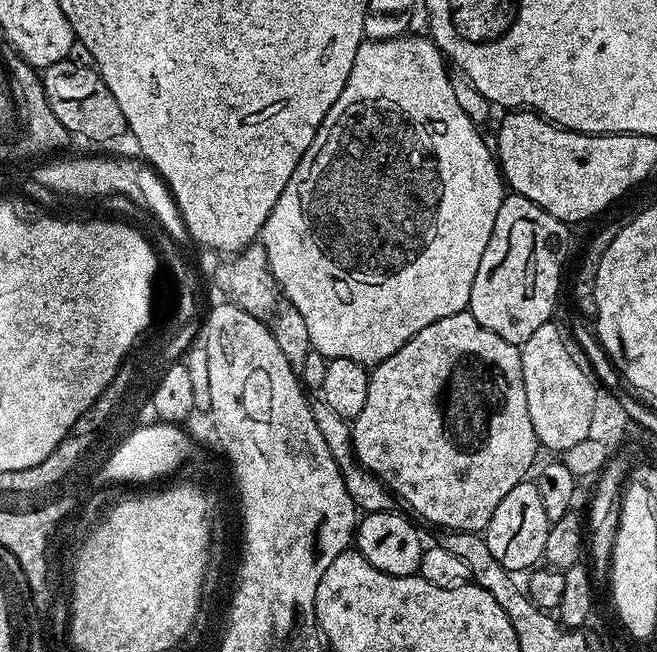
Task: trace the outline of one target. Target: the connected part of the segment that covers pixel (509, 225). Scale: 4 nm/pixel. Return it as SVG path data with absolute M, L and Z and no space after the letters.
M505 195L502 206L498 206L498 218L494 218L490 242L482 250L474 286L470 286L467 311L486 330L506 338L506 342L522 346L531 340L538 326L553 319L560 275L568 256L568 232L569 225L530 202L530 198Z

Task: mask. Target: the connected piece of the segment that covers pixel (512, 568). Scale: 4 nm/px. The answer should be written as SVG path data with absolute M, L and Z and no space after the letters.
M525 482L514 486L514 490L510 490L502 502L498 502L494 518L490 518L482 535L495 561L500 562L510 573L520 574L535 569L543 561L549 527L550 521L546 518L538 486L534 482Z

